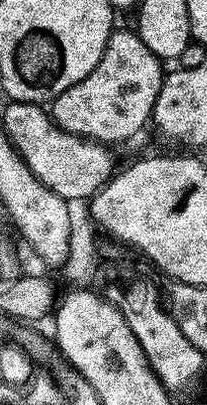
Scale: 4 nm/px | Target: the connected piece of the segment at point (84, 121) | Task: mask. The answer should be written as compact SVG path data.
M121 28L111 30L108 44L104 48L96 68L92 68L92 72L88 72L88 76L84 76L84 80L72 84L72 88L60 92L60 96L56 96L53 102L49 103L48 113L61 130L81 138L89 138L91 142L111 144L110 142L126 142L129 138L136 137L145 126L148 126L152 118L156 96L160 94L162 87L164 62L163 59L154 55L152 48L148 48L148 44L144 44L141 34L133 29L130 30L121 30Z

